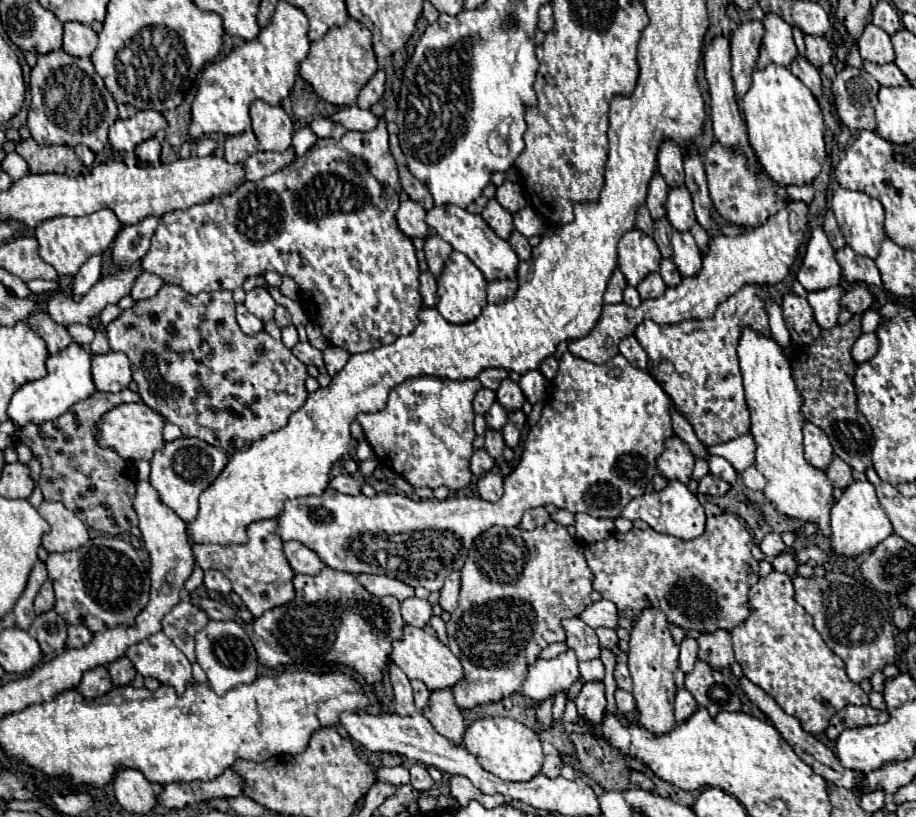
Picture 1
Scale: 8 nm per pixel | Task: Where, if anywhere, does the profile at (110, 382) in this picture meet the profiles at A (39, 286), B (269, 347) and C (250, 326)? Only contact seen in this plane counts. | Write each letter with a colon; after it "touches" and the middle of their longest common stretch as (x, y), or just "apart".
A: apart
B: touches (128, 360)
C: apart

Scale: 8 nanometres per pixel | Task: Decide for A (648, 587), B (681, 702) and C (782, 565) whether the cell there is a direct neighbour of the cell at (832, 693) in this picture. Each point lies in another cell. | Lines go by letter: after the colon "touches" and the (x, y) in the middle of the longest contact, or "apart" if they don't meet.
A: touches (748, 603)
B: apart
C: touches (782, 571)

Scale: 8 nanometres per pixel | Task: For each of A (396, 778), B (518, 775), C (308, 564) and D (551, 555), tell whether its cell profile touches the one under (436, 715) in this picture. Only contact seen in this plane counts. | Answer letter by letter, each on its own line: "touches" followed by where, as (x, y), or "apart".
A: apart
B: touches (463, 736)
C: apart
D: touches (454, 700)

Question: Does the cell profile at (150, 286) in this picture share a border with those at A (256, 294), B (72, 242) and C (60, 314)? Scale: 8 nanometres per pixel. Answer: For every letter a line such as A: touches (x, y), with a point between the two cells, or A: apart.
A: apart
B: apart
C: touches (134, 281)

